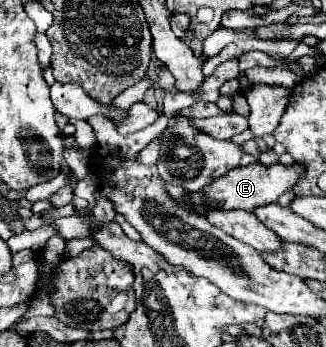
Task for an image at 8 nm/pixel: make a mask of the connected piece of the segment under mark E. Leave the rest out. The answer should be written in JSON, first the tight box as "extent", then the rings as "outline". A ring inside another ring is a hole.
{"extent":[174,162,302,216],"outline":[[[254,162],[250,166],[244,166],[244,168],[234,168],[230,170],[228,174],[220,176],[218,180],[214,180],[212,184],[204,186],[202,190],[196,190],[196,192],[186,192],[184,200],[178,200],[174,198],[176,204],[180,206],[192,206],[196,214],[202,214],[206,216],[208,214],[208,208],[214,206],[214,208],[220,208],[220,210],[256,210],[260,206],[266,206],[266,204],[272,204],[278,200],[278,196],[286,190],[292,190],[294,188],[294,182],[300,178],[302,174],[302,166],[294,164],[290,168],[282,166],[282,164],[274,164],[274,166],[264,166],[260,162]]]}

